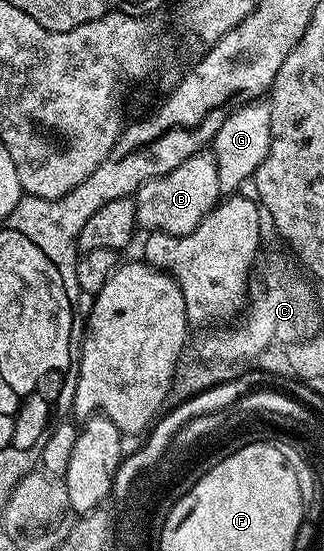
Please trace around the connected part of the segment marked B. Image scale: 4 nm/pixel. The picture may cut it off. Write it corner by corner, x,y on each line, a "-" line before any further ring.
212,150
197,151
171,173
144,183
133,199
136,226
146,232
165,231
169,235
191,233
213,212
223,192
219,189
219,169
215,169

